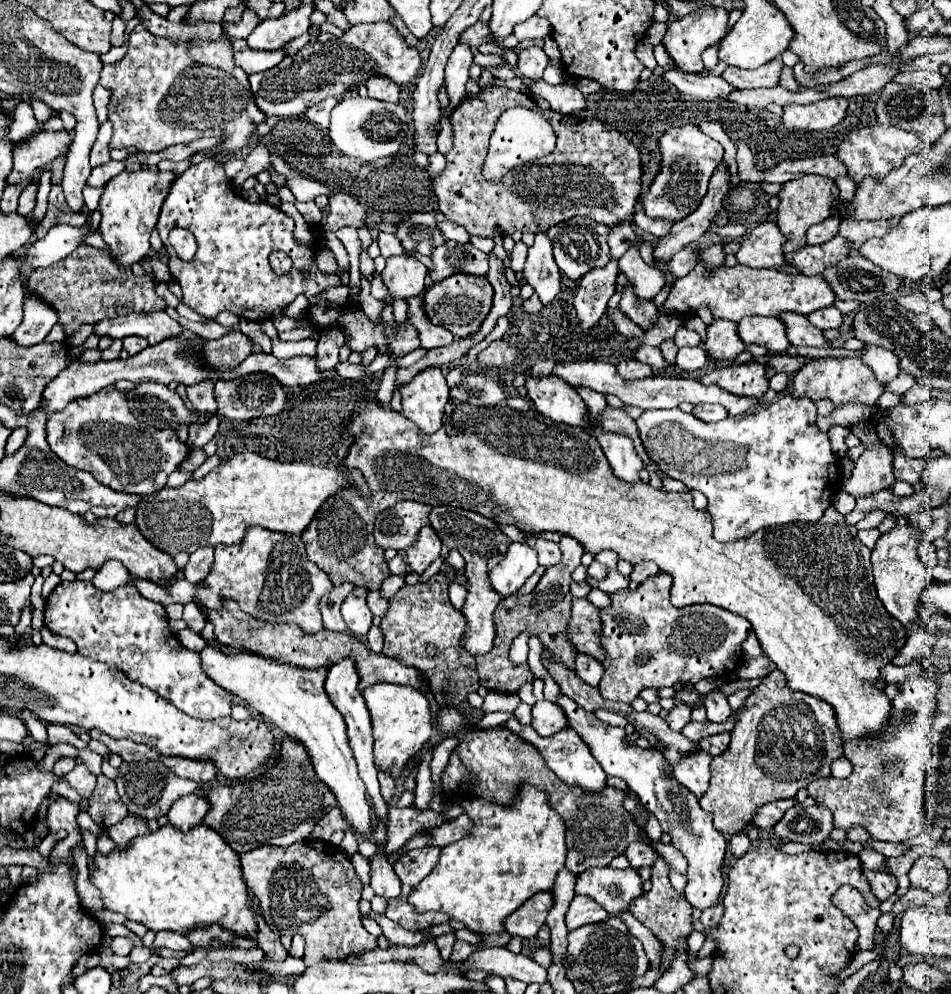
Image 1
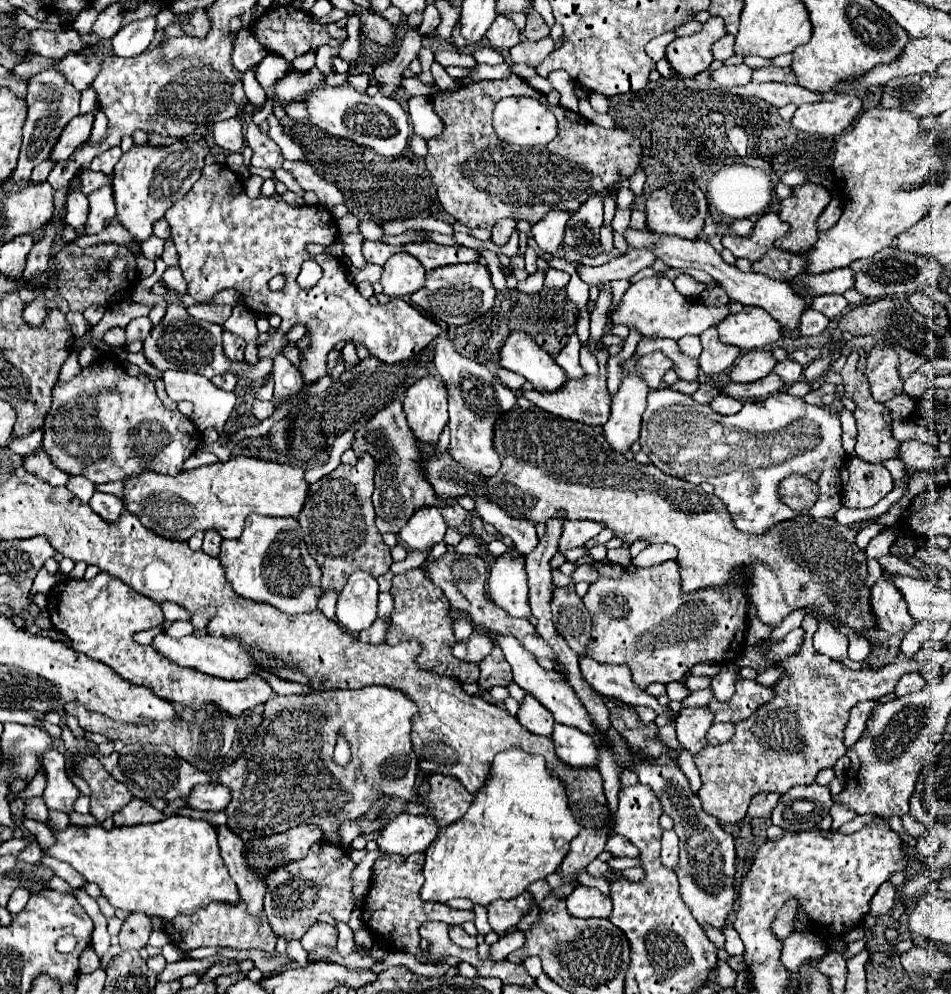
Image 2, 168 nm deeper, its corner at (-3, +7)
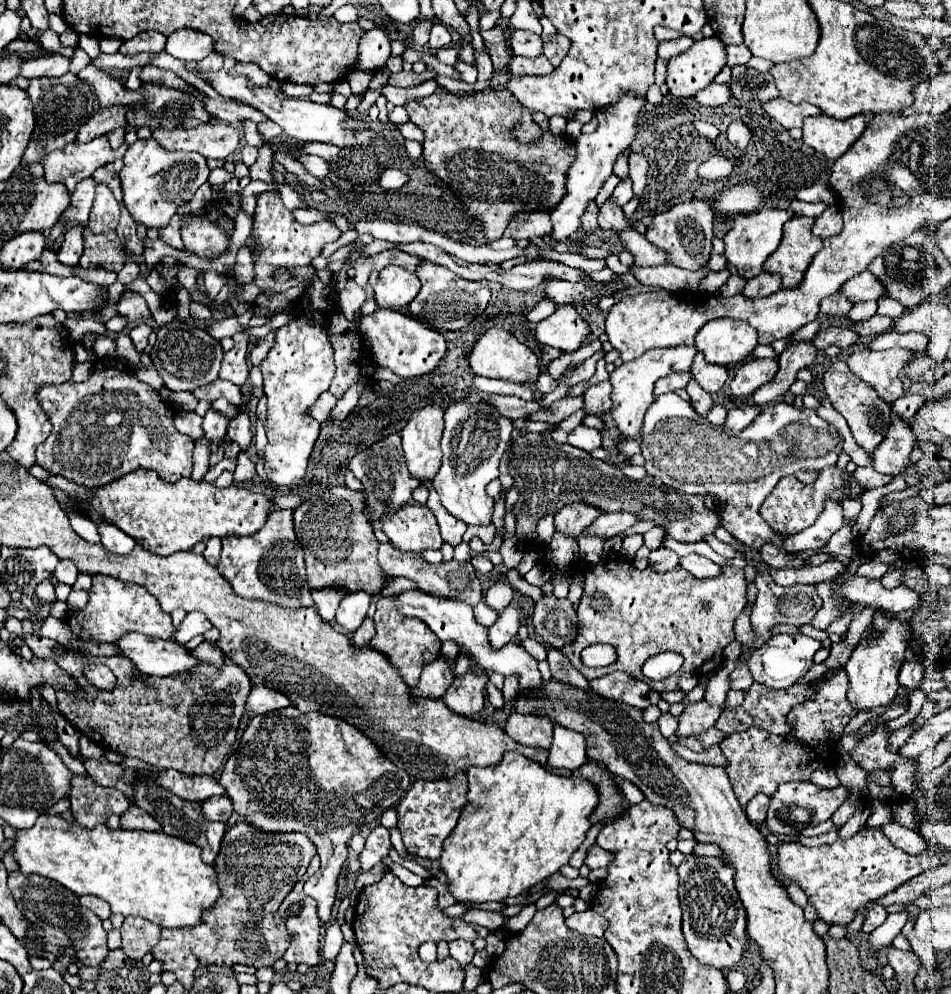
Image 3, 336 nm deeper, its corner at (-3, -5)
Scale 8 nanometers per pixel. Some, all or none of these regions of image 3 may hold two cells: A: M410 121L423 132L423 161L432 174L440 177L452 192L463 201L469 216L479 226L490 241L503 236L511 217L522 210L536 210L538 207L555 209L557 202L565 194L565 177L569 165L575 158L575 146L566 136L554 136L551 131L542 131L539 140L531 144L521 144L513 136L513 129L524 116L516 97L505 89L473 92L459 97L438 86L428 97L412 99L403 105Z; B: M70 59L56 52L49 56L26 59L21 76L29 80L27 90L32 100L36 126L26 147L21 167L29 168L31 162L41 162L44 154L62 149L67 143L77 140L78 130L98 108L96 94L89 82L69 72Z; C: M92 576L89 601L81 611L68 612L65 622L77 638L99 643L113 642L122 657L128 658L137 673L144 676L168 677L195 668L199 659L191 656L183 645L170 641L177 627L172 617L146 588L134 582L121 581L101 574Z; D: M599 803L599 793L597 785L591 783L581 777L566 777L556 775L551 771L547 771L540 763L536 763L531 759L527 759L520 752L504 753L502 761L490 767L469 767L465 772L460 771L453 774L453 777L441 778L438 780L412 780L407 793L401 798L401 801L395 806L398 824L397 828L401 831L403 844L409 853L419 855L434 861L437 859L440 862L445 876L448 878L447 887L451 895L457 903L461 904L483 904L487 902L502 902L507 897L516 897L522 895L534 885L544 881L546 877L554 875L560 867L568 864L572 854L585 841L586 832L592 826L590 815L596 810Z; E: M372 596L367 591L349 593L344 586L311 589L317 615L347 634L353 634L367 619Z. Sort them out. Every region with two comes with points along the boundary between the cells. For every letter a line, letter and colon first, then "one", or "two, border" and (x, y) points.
A: one
B: two, border (69, 72), (59, 76), (35, 76), (28, 79)
C: two, border (168, 640), (142, 632), (130, 631), (123, 633), (112, 641)
D: two, border (465, 772), (467, 785), (465, 801), (459, 809), (456, 824), (442, 842), (438, 859)
E: two, border (349, 594), (339, 603), (334, 613), (334, 622)

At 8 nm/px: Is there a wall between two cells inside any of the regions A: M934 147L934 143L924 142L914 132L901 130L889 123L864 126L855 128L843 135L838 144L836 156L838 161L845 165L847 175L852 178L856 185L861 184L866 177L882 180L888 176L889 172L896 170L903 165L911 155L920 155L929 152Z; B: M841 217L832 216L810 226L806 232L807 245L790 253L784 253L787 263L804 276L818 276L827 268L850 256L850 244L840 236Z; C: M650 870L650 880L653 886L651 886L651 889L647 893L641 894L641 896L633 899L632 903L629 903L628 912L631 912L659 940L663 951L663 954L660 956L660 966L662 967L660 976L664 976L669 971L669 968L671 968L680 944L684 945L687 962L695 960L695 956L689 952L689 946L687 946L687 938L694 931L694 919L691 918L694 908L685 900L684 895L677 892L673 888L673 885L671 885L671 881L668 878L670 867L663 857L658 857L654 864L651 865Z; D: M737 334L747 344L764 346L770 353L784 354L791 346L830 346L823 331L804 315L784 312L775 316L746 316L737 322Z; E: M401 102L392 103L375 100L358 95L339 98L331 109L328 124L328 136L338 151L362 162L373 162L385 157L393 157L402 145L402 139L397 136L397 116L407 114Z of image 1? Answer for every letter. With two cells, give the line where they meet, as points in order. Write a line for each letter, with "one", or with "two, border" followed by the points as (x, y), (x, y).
A: one
B: two, border (837, 234), (824, 243), (807, 245)
C: one
D: two, border (779, 317), (784, 326), (786, 339), (790, 344)
E: one

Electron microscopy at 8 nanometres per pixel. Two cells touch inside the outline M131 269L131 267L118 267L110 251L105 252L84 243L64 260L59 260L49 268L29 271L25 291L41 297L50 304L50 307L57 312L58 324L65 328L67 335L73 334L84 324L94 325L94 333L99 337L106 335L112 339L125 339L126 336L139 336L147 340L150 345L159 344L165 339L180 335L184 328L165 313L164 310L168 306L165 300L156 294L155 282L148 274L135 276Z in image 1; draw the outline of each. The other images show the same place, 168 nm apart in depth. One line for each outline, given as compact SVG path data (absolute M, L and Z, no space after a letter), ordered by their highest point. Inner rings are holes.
M80 244L76 251L71 252L64 260L59 260L49 268L29 271L26 281L26 293L33 293L36 297L41 297L50 304L50 307L57 312L58 324L64 327L67 335L76 332L81 325L94 325L97 321L111 319L116 316L126 315L133 312L152 313L164 311L167 303L155 292L155 282L148 274L135 276L131 267L118 267L110 255L110 251L105 252L94 248L90 244Z
M165 311L133 312L94 324L94 333L99 337L106 335L112 339L125 339L126 336L139 336L150 345L172 339L173 336L180 335L181 331L184 331L184 328Z

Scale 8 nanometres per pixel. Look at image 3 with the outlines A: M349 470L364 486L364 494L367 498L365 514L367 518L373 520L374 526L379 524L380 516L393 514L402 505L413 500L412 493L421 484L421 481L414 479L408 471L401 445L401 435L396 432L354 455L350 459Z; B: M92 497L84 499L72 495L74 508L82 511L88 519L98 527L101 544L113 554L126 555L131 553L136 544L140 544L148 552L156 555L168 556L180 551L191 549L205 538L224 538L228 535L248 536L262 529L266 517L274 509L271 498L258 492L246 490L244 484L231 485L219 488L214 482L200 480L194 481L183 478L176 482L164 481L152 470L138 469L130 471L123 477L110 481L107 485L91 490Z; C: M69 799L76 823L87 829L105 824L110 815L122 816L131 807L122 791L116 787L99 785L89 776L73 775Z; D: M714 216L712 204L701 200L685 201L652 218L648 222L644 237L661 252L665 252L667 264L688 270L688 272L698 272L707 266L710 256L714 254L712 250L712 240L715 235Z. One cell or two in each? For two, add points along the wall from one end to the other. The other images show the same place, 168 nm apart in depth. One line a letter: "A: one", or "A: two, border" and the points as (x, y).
A: one
B: two, border (97, 525), (101, 522), (112, 524), (131, 536), (137, 543)
C: one
D: one

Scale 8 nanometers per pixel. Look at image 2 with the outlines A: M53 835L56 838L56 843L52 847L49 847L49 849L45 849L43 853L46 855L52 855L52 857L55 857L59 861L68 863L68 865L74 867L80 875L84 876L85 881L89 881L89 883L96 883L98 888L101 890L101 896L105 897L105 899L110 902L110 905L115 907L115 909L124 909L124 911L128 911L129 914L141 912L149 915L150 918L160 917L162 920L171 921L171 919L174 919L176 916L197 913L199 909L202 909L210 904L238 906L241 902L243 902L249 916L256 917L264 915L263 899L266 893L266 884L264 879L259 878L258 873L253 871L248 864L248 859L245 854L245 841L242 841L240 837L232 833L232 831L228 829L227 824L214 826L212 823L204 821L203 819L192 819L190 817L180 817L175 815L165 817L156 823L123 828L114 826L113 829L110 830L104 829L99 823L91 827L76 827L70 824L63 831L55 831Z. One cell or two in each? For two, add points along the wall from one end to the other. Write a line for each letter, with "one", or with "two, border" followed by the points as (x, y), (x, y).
A: two, border (216, 826), (219, 852), (229, 876), (236, 885), (241, 901)

